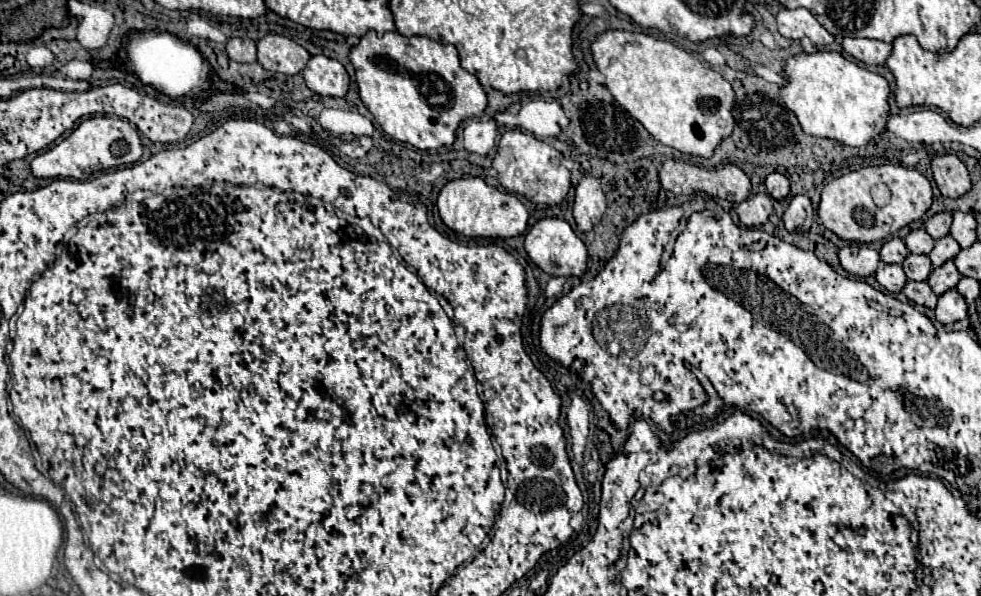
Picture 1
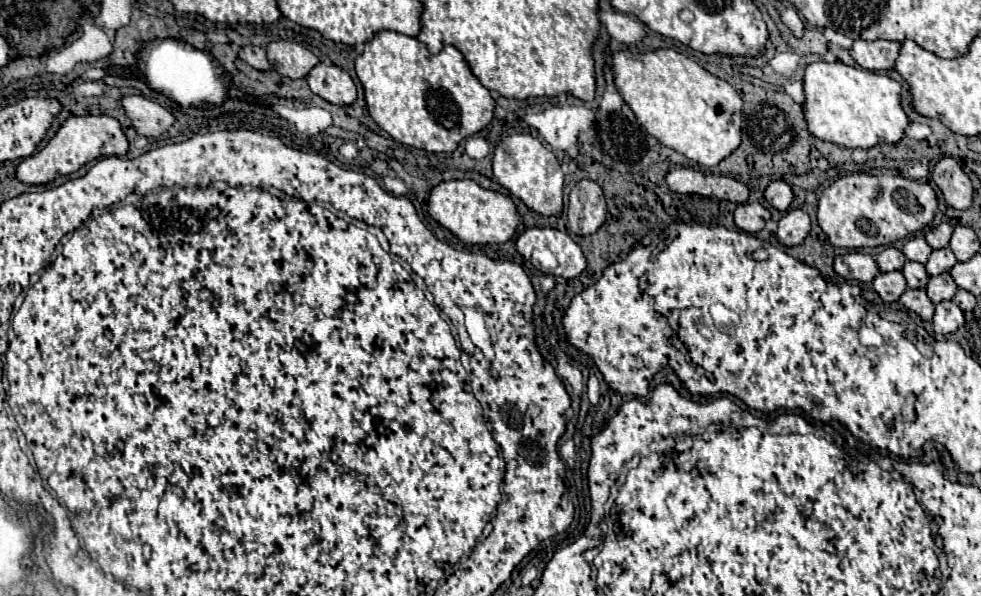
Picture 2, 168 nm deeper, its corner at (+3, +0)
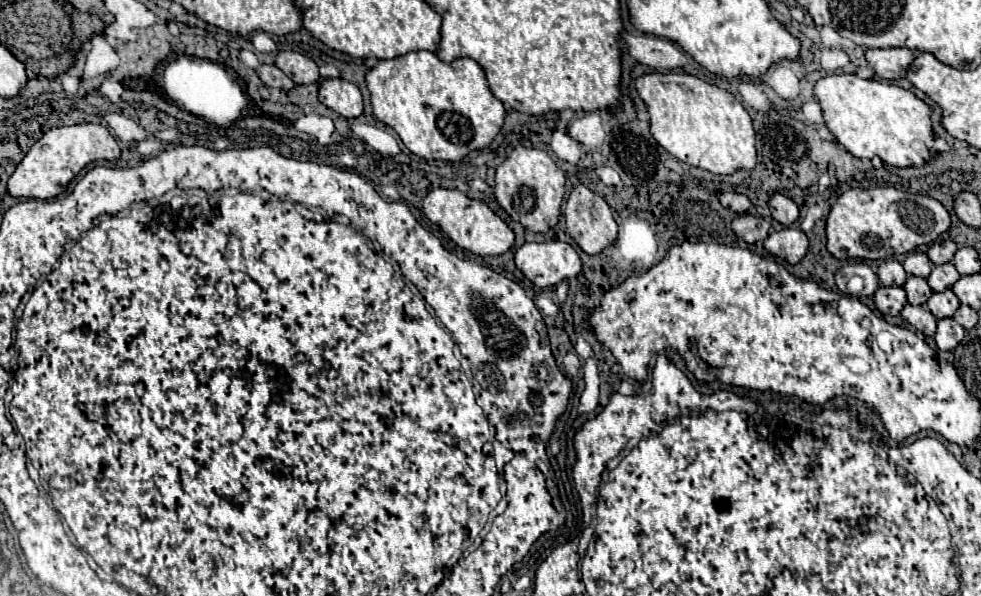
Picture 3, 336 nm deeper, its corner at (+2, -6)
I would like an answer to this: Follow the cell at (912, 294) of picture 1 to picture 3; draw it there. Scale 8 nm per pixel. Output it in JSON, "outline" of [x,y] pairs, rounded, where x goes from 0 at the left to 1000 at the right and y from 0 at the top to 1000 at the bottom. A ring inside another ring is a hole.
{"outline":[[[923,512],[918,522],[918,532],[929,542],[933,552],[941,555],[943,562],[951,562],[953,559],[953,532],[949,529],[949,522],[943,512]]]}

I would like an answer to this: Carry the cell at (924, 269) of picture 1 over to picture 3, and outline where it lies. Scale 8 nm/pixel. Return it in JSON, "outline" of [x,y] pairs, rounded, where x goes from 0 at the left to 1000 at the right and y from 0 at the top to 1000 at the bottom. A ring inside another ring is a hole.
{"outline":[[[927,461],[925,465],[925,475],[920,478],[923,492],[925,492],[925,505],[929,512],[943,512],[945,502],[951,495],[949,482],[945,478],[943,468],[935,468],[933,461]]]}

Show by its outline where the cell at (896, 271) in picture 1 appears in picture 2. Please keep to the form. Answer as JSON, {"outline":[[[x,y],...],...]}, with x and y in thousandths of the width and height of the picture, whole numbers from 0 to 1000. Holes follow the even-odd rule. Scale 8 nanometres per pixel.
{"outline":[[[907,455],[907,458],[897,458],[889,471],[893,492],[899,498],[899,505],[915,505],[917,495],[924,488],[924,468],[917,455]]]}

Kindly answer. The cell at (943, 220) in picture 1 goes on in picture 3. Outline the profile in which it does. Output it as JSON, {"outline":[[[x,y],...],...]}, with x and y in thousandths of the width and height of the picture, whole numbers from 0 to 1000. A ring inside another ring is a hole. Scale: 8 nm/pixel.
{"outline":[[[961,401],[961,404],[953,404],[947,414],[945,428],[947,428],[951,445],[961,445],[961,441],[967,441],[971,435],[973,421],[976,421],[976,411],[969,401]]]}

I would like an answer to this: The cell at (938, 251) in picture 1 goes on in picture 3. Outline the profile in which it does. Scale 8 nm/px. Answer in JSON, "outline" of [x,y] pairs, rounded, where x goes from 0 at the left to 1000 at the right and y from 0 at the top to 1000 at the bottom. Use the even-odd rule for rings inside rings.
{"outline":[[[963,441],[963,445],[953,445],[949,461],[945,465],[945,475],[947,482],[953,488],[953,492],[959,492],[963,485],[969,485],[971,475],[978,471],[978,458],[976,451],[971,448],[971,441]]]}

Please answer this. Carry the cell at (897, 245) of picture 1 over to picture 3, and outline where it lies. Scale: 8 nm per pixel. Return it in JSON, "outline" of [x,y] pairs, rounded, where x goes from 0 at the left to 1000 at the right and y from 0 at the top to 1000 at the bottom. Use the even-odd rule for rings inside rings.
{"outline":[[[906,435],[906,438],[898,441],[896,451],[894,451],[894,461],[896,461],[896,478],[898,482],[910,482],[910,478],[918,482],[925,468],[925,458],[914,435]]]}

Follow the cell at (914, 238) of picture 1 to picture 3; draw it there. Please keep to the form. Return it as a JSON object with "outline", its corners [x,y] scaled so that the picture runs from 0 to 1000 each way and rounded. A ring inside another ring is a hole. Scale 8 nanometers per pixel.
{"outline":[[[927,424],[923,441],[920,441],[925,461],[933,461],[933,465],[947,465],[951,441],[947,438],[947,431],[943,424]]]}

